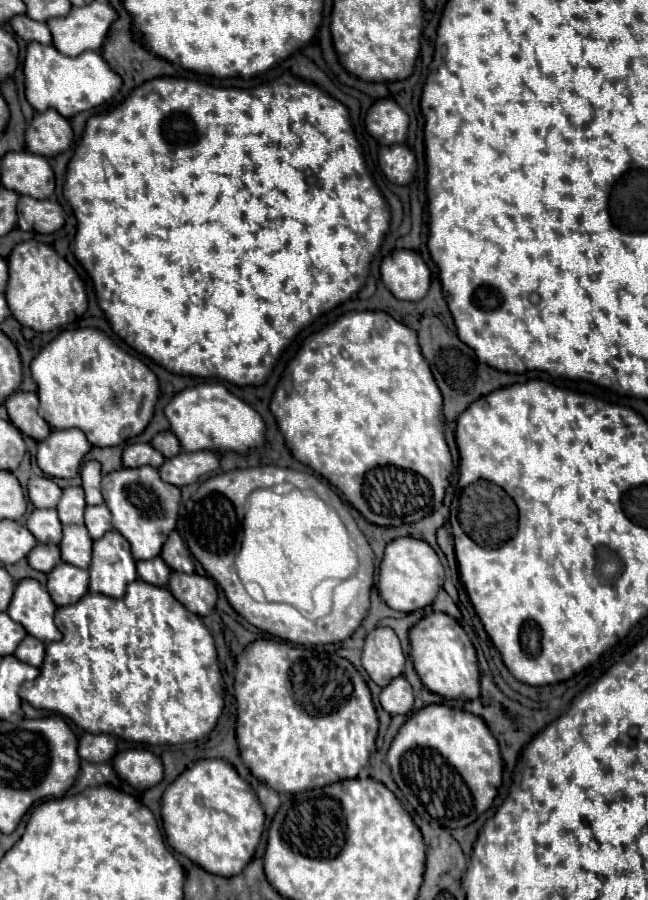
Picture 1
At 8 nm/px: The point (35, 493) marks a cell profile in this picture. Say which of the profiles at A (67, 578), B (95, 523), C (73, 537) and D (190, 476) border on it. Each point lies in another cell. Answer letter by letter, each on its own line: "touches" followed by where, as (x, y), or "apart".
A: apart
B: apart
C: apart
D: apart

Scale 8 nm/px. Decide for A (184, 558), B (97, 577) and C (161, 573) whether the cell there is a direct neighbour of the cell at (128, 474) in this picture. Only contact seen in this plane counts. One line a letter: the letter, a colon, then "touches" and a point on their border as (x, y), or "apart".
A: touches (164, 541)
B: touches (127, 542)
C: touches (148, 558)

